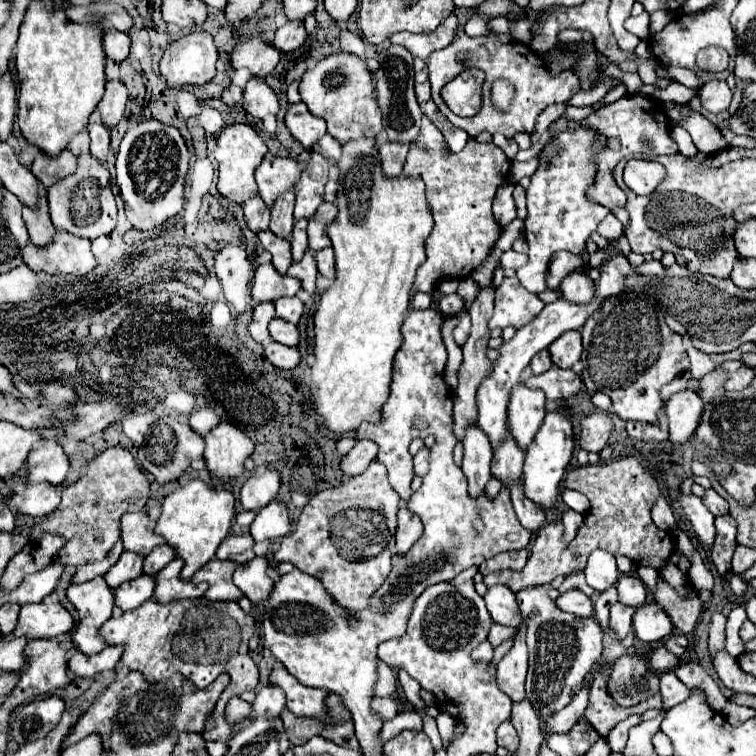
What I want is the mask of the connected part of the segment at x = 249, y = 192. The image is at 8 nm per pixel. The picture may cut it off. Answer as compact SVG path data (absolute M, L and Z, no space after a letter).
M229 124L225 126L219 136L217 136L217 146L215 146L215 160L219 164L219 192L241 204L245 202L249 196L253 196L257 192L257 184L255 184L255 170L259 166L259 162L265 158L267 154L267 146L263 144L263 140L259 138L259 134L249 126L249 124Z

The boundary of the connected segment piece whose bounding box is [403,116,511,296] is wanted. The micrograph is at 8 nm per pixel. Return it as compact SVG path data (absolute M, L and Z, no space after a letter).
M427 116L421 118L421 132L409 148L403 174L421 174L435 226L425 242L427 260L417 270L417 278L413 282L415 292L425 292L431 296L439 278L467 278L487 258L489 250L501 234L501 226L495 222L491 204L497 188L507 182L509 170L511 160L493 142L485 144L469 138L467 146L455 154L449 150L439 128Z

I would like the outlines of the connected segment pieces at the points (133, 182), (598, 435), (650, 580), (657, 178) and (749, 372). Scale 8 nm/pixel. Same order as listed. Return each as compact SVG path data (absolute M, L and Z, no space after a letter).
M143 120L127 130L117 152L117 186L125 202L125 214L133 228L149 230L163 224L183 208L183 184L189 166L189 150L177 128L159 120Z
M595 412L581 420L581 434L579 434L579 446L587 452L599 454L609 440L609 434L613 430L611 414L607 412Z
M639 566L635 570L635 574L643 580L643 584L649 588L649 590L655 590L657 588L657 580L659 580L659 572L655 568L649 568L649 566Z
M629 160L625 166L625 184L637 192L637 194L649 194L657 188L657 184L663 180L665 170L659 162L651 160Z
M723 362L719 364L719 368L729 374L729 380L723 384L725 390L743 390L751 384L751 378L755 376L753 368L747 368L741 362Z

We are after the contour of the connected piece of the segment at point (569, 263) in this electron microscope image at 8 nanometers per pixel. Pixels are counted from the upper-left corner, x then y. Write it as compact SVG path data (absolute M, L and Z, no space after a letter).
M555 252L553 258L551 258L551 266L549 266L549 272L547 272L547 286L551 290L557 290L563 276L573 272L573 270L579 270L583 266L583 258L581 256L575 256L571 252Z

